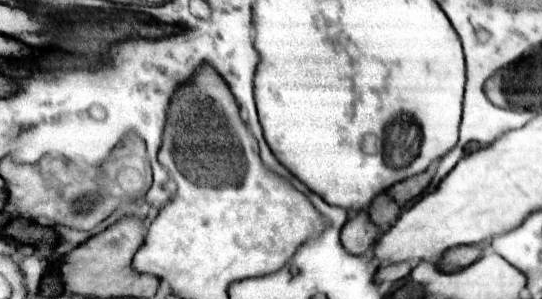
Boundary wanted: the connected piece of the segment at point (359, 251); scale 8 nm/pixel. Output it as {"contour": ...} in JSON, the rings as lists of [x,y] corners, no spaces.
{"contour":[[[360,211],[354,219],[348,219],[346,225],[342,227],[342,235],[340,241],[344,245],[344,249],[352,255],[364,255],[368,253],[376,241],[376,237],[380,235],[378,227],[374,223],[370,223],[368,213]]]}

